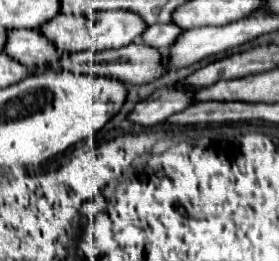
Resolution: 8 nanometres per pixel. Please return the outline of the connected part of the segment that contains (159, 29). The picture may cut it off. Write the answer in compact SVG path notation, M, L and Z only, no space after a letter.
M154 24L152 28L146 28L140 36L140 40L146 44L146 46L152 46L160 52L166 52L174 42L176 42L176 36L180 36L180 28L174 28L174 24Z

